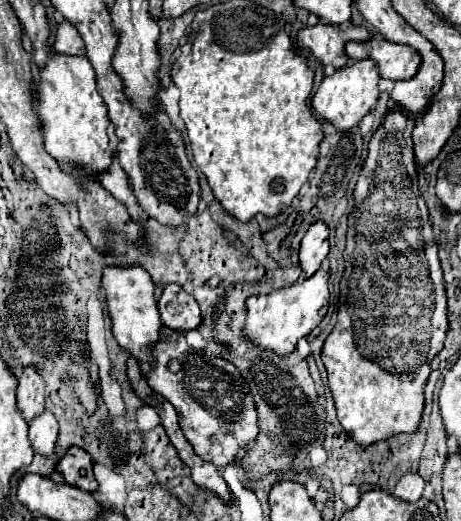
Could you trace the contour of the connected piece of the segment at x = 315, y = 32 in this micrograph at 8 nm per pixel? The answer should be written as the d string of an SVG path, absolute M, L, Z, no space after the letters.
M317 23L313 27L303 27L297 35L297 47L307 49L321 65L331 65L335 69L341 69L349 61L341 31L333 25Z

